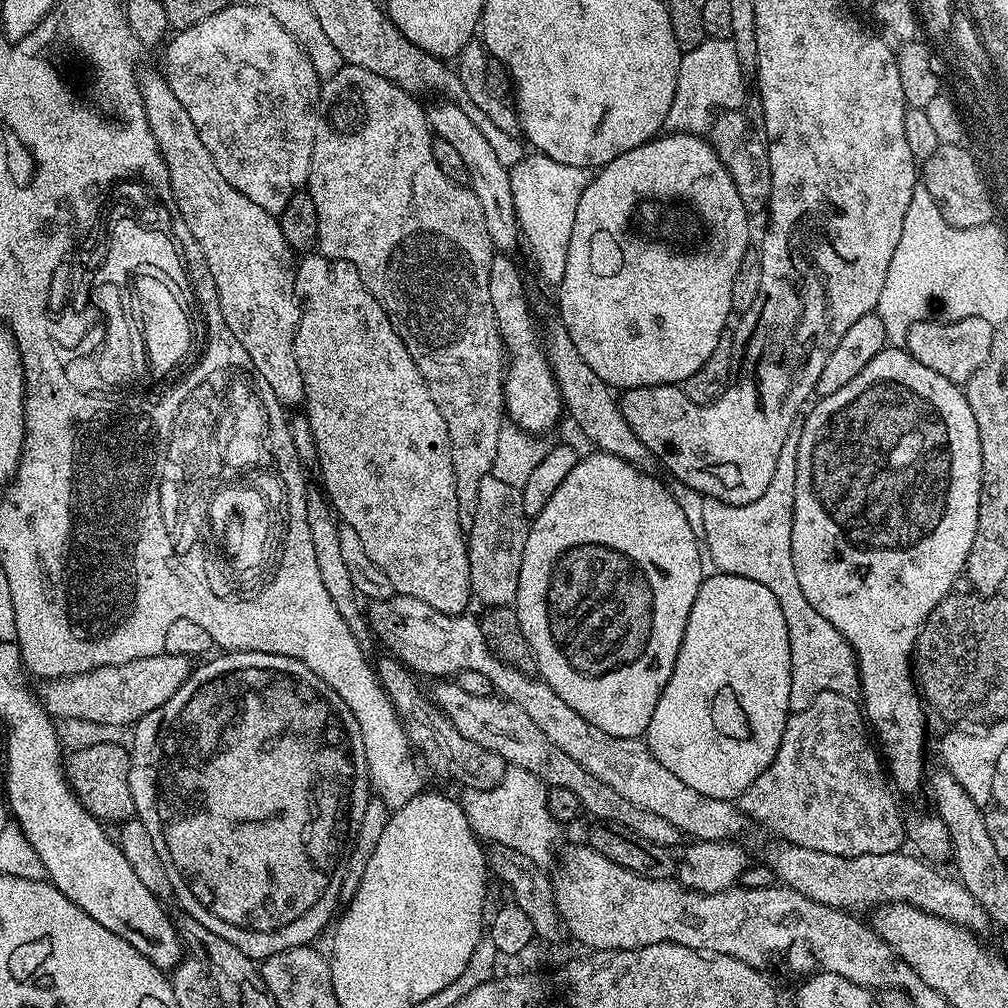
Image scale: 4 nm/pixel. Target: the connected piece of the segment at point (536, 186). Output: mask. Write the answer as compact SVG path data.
M528 154L514 165L508 177L523 243L528 243L541 278L552 286L559 286L562 278L566 278L566 254L570 254L574 214L578 214L578 202L582 202L582 194L588 185L589 169L566 166L566 162L554 162L549 156Z

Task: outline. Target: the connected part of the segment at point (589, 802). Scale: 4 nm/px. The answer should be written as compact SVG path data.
M444 678L430 688L430 699L440 711L454 722L454 730L462 734L462 738L470 738L478 746L498 754L507 764L513 768L530 770L544 784L553 788L563 786L570 790L580 799L580 807L585 813L588 812L597 821L606 824L615 824L618 828L625 828L627 832L633 832L641 836L646 842L657 844L669 850L675 849L675 844L682 840L682 833L666 822L666 818L658 814L650 814L650 810L642 810L642 806L634 806L627 798L622 798L606 782L598 782L590 770L582 770L566 750L558 750L542 730L538 730L538 725L534 723L534 718L522 710L522 706L514 706L514 702L505 700L499 695L479 696L470 694L462 690L451 679Z

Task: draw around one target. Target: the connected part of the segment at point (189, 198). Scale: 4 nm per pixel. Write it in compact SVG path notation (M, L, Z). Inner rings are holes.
M141 71L138 76L146 118L154 134L154 142L166 162L166 170L170 170L170 186L181 221L190 226L190 234L194 234L206 266L210 266L210 274L218 290L218 302L222 306L222 318L226 318L226 326L230 326L232 332L231 339L247 350L265 388L274 390L274 398L278 398L280 404L303 405L302 370L298 370L298 358L294 358L294 338L302 311L296 290L297 257L286 238L282 238L279 219L262 210L262 206L250 202L246 194L234 190L234 186L230 186L230 182L218 174L218 166L214 166L210 150L202 146L202 138L198 138L198 130L194 130L190 114L186 114L182 102L174 98L174 90L170 90L167 79L159 71L156 72Z

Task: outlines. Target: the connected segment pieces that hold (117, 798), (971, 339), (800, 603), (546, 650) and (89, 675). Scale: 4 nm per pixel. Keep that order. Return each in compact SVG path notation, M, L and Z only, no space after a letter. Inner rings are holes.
M92 744L89 748L80 748L72 757L63 761L64 773L68 779L68 785L76 793L76 797L83 804L84 809L90 815L101 822L123 822L133 819L136 807L130 794L130 766L132 757L129 749L120 744Z
M962 318L947 322L919 320L918 323L908 327L906 351L915 360L922 362L922 366L930 366L930 370L934 370L934 374L942 374L942 378L946 378L950 383L963 386L988 361L988 355L992 353L993 331L994 326L990 322L986 322L986 318Z
M793 425L782 444L781 453L778 454L770 485L761 498L746 504L727 504L721 500L705 499L700 508L701 525L699 524L707 559L712 559L723 575L750 578L766 586L766 590L770 590L770 594L774 594L777 599L778 606L782 609L782 618L785 619L787 637L790 638L792 681L788 706L792 710L806 707L815 696L823 692L855 697L860 691L860 673L856 671L851 646L806 601L806 594L803 594L802 586L798 585L794 572L790 538L793 530L794 477L797 474L800 437L800 428Z
M592 450L589 456L581 458L578 466L574 466L542 512L531 521L526 550L522 554L522 570L518 574L518 594L514 607L522 634L526 634L526 642L530 642L532 656L536 659L539 679L546 681L554 694L558 694L566 706L570 706L570 710L578 710L586 722L598 726L598 730L606 730L606 734L611 736L640 738L647 733L650 718L654 718L654 706L658 706L658 698L676 665L678 650L686 634L686 622L690 618L690 606L694 606L694 598L698 598L700 584L706 575L697 529L694 524L692 529L683 506L668 493L667 486L656 478L614 454Z
M159 652L150 658L122 662L118 666L92 668L58 680L44 680L38 688L38 699L53 718L89 720L92 724L135 725L150 710L158 710L186 682L194 667L187 656ZM61 716L61 717L60 717Z

